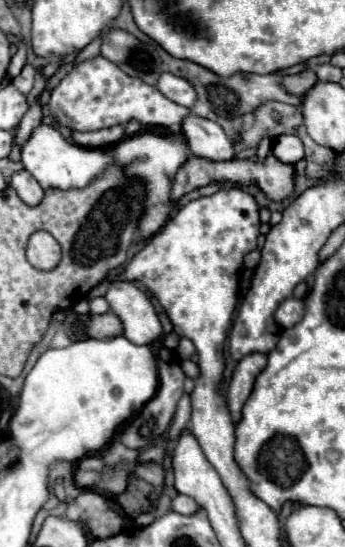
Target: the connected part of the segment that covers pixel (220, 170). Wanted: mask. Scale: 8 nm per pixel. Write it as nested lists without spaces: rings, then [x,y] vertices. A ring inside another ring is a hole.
[[[273,153],[267,155],[265,161],[259,161],[257,157],[251,157],[251,159],[231,159],[231,161],[207,161],[207,159],[201,159],[201,157],[187,157],[187,161],[179,167],[175,179],[173,179],[173,185],[171,185],[171,201],[175,203],[177,199],[181,199],[185,193],[193,191],[193,189],[199,189],[199,187],[205,187],[209,185],[211,181],[231,181],[231,183],[241,183],[241,185],[249,185],[249,183],[257,183],[269,199],[273,201],[281,201],[285,199],[287,195],[293,193],[293,177],[295,177],[295,171],[293,171],[293,165],[285,165],[281,161],[277,161],[273,157]]]

